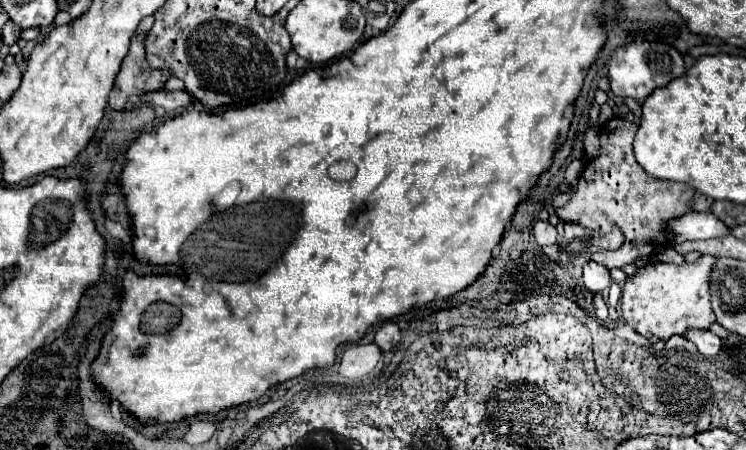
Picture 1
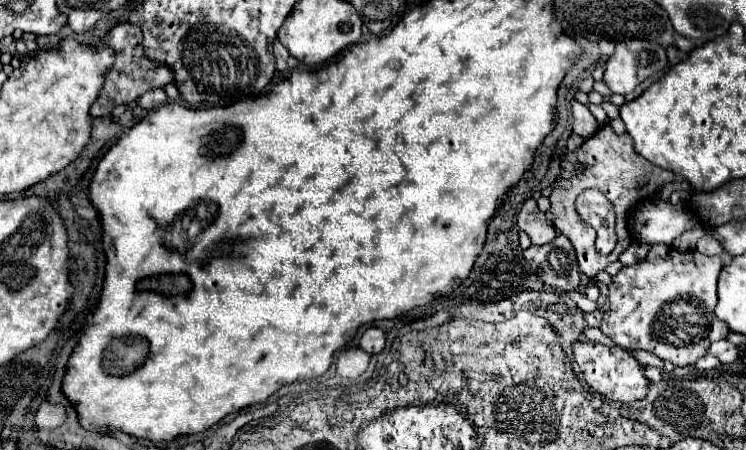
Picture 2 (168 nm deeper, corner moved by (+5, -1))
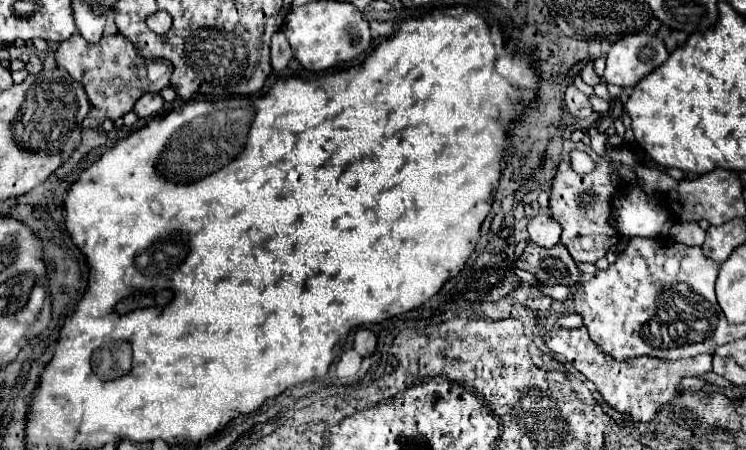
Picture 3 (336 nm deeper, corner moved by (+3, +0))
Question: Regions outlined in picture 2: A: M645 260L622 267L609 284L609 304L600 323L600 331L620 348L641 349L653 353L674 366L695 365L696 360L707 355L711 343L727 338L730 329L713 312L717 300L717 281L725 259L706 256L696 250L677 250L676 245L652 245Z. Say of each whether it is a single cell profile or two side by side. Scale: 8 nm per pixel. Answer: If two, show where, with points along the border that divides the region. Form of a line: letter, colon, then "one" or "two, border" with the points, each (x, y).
A: one

